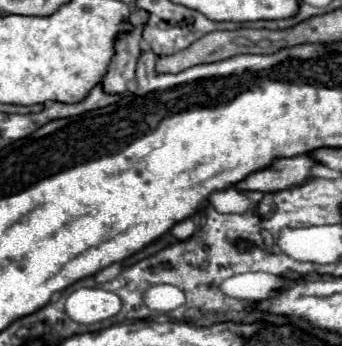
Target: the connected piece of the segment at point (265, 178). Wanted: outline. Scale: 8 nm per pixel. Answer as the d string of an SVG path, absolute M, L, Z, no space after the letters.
M308 155L282 157L282 159L272 161L270 167L250 173L246 179L238 181L234 189L262 191L262 193L270 193L276 189L288 189L288 185L300 185L300 181L306 181L310 177L312 165L314 161Z

